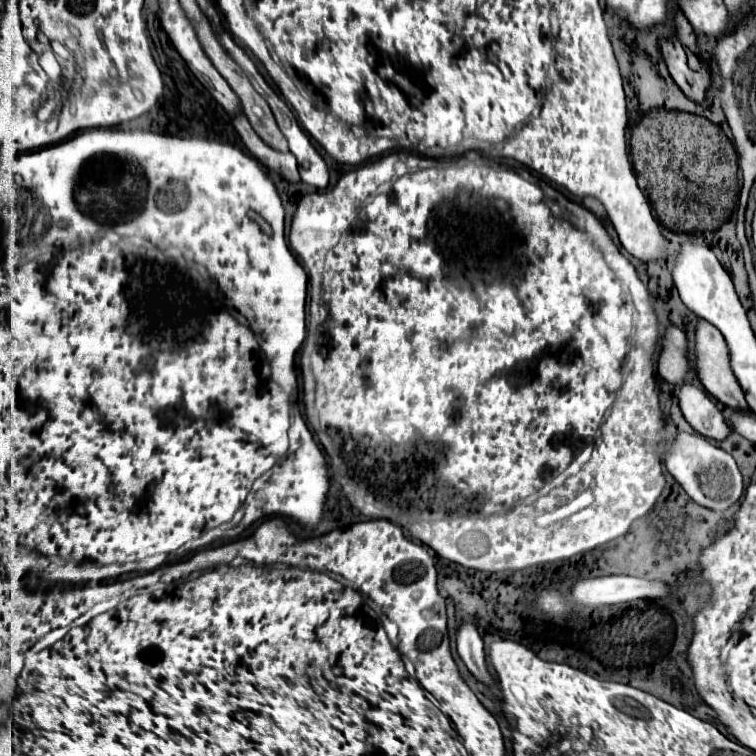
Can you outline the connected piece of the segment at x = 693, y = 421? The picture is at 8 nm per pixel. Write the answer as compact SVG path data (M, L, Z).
M684 383L680 387L680 409L686 421L708 439L724 441L732 433L722 411L712 403L712 399L704 391L696 389L694 385Z

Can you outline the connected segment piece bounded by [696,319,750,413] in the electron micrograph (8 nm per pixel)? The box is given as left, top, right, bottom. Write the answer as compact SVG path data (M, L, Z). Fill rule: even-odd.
M700 319L698 327L696 327L696 357L698 357L698 363L696 363L698 377L700 377L702 385L706 387L706 391L726 407L732 407L732 409L744 411L744 413L750 411L746 405L746 399L742 395L742 387L738 385L734 371L730 369L730 351L726 349L726 341L724 341L722 333L718 333L718 329L704 319Z

